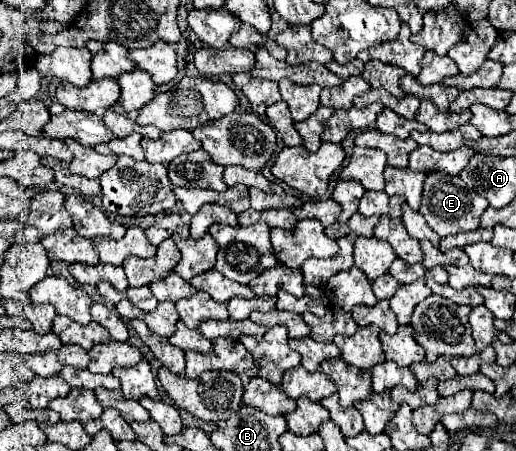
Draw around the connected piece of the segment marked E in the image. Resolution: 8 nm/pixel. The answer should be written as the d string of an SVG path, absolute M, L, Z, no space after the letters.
M432 172L426 176L424 192L422 192L422 206L420 214L426 218L428 226L438 236L454 236L460 232L476 230L480 224L480 214L488 208L488 200L484 196L474 194L468 190L460 176L448 176L444 172Z

